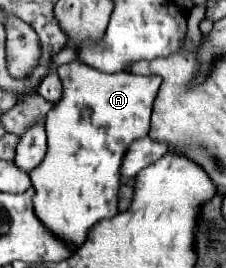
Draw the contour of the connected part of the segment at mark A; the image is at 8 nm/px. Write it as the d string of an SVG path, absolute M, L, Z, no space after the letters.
M79 59L61 64L57 74L63 86L63 98L47 114L47 158L29 174L35 188L33 210L51 234L79 248L95 222L117 214L121 160L129 144L149 132L161 76L131 72L105 74Z

